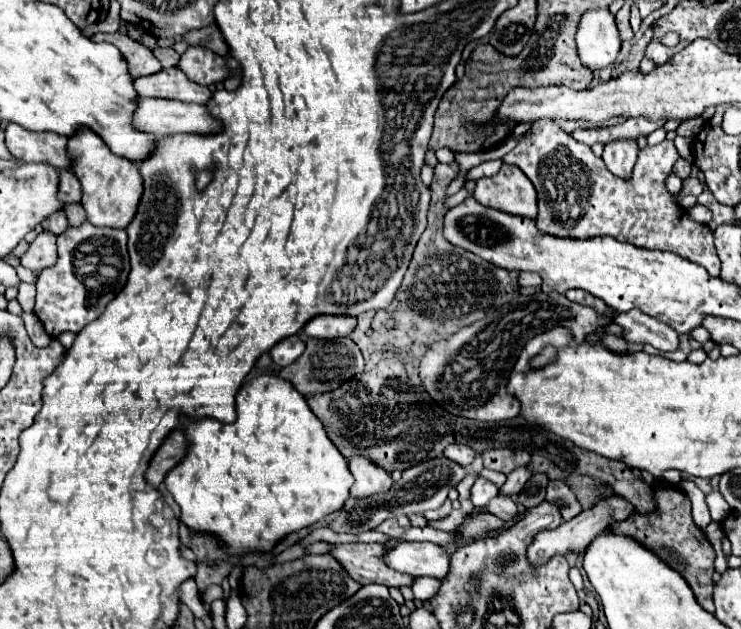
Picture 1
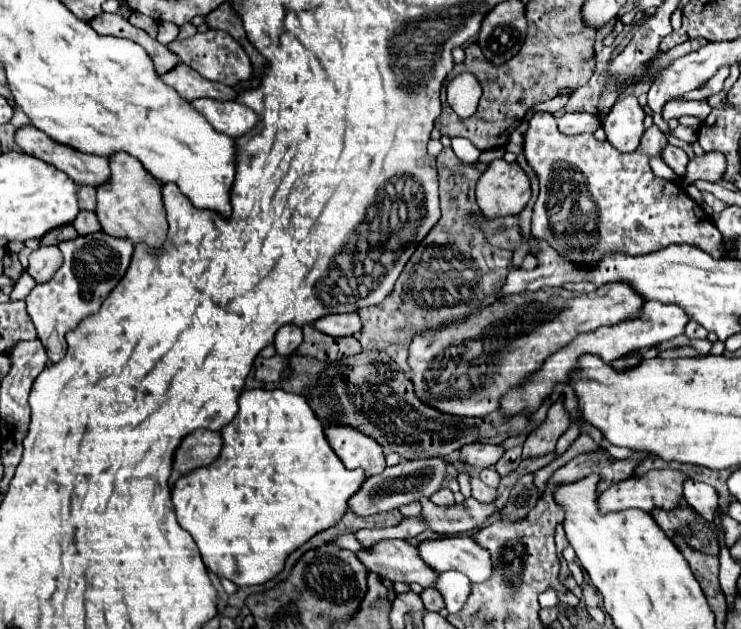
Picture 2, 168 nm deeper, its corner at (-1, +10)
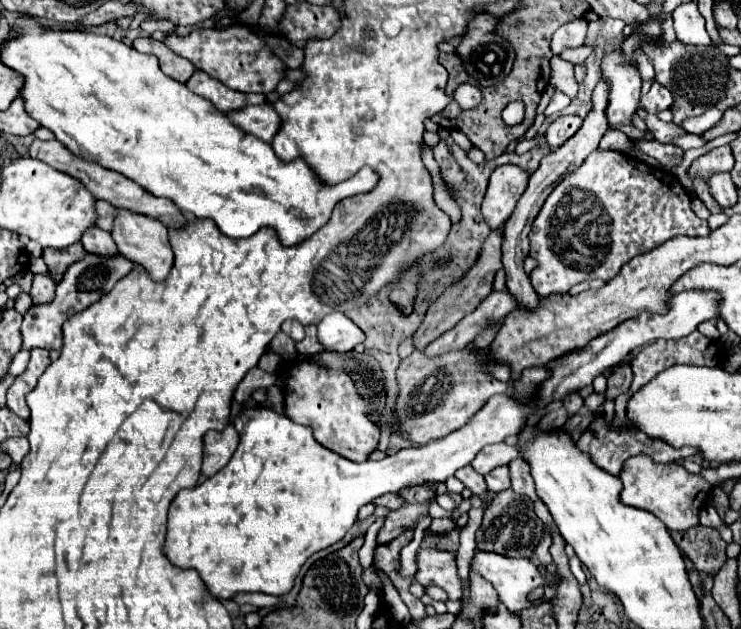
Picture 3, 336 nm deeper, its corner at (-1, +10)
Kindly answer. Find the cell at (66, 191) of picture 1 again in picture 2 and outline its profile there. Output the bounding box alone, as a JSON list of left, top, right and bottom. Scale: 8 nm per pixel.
[77,185,95,211]

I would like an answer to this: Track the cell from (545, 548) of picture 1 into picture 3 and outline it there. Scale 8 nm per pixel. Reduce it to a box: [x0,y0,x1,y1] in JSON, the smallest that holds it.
[619,455,713,531]

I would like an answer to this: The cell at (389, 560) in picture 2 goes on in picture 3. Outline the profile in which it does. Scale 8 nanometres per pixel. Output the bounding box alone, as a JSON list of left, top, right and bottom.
[415,549,463,599]

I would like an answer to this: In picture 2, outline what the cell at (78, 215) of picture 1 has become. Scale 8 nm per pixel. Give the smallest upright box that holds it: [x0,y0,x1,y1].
[73,211,101,233]

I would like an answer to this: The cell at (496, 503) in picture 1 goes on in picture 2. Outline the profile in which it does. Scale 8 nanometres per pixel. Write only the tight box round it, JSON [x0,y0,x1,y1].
[471,477,497,503]

